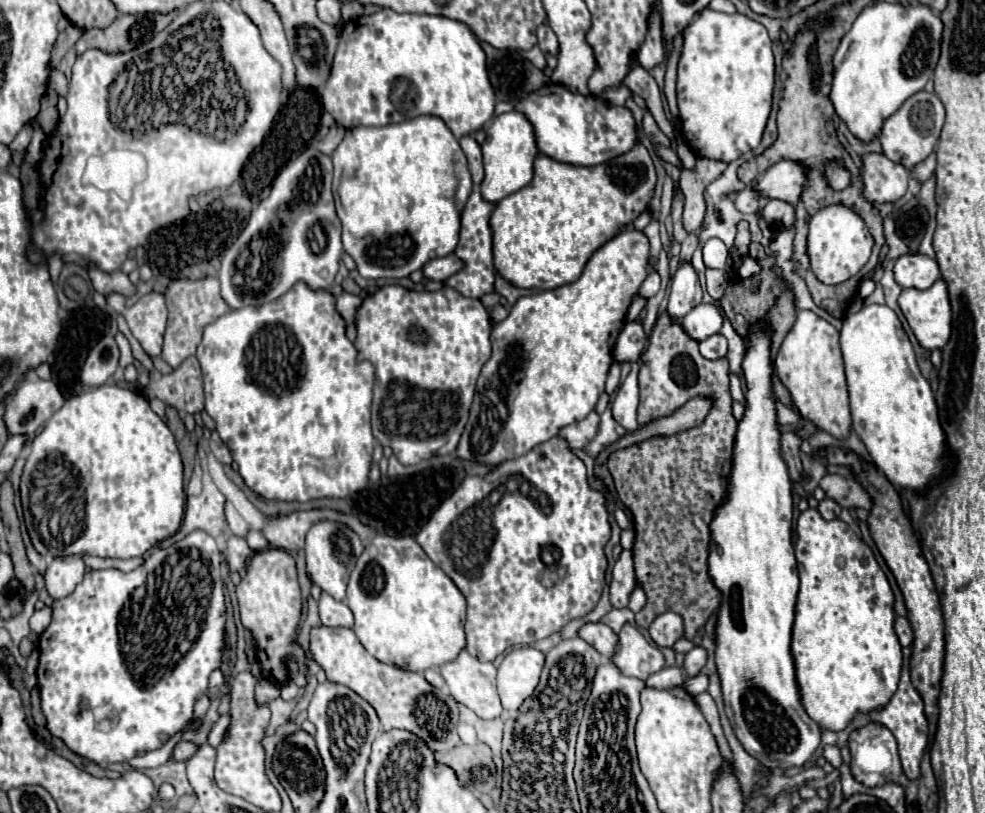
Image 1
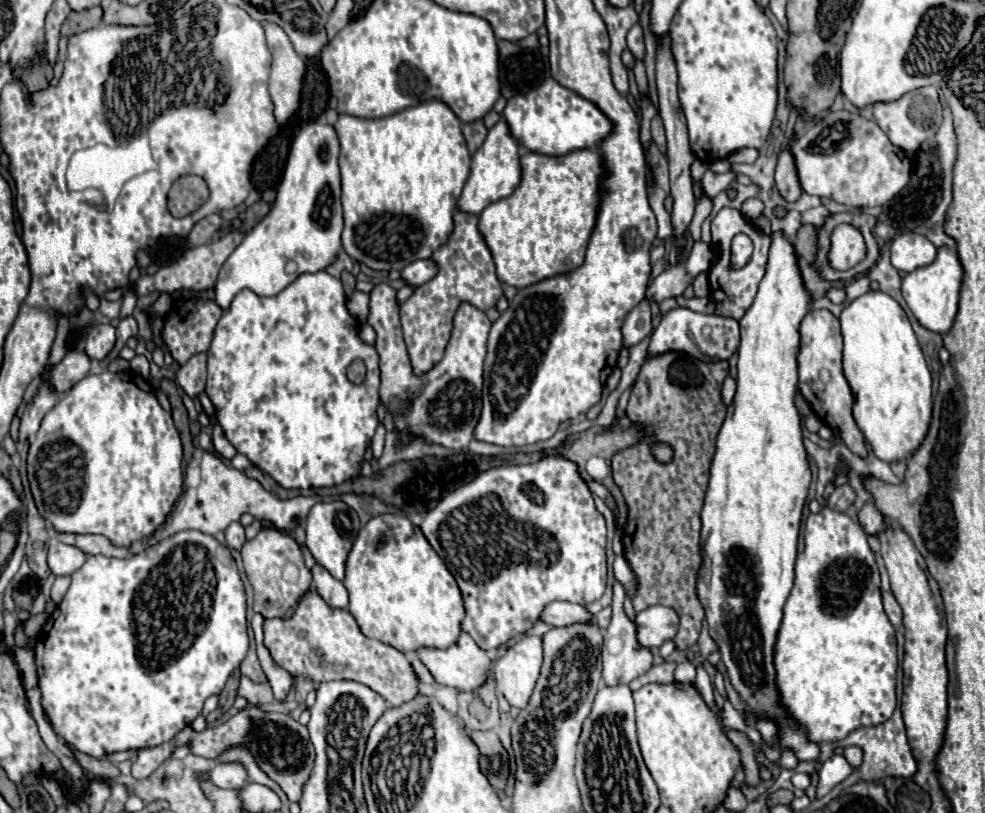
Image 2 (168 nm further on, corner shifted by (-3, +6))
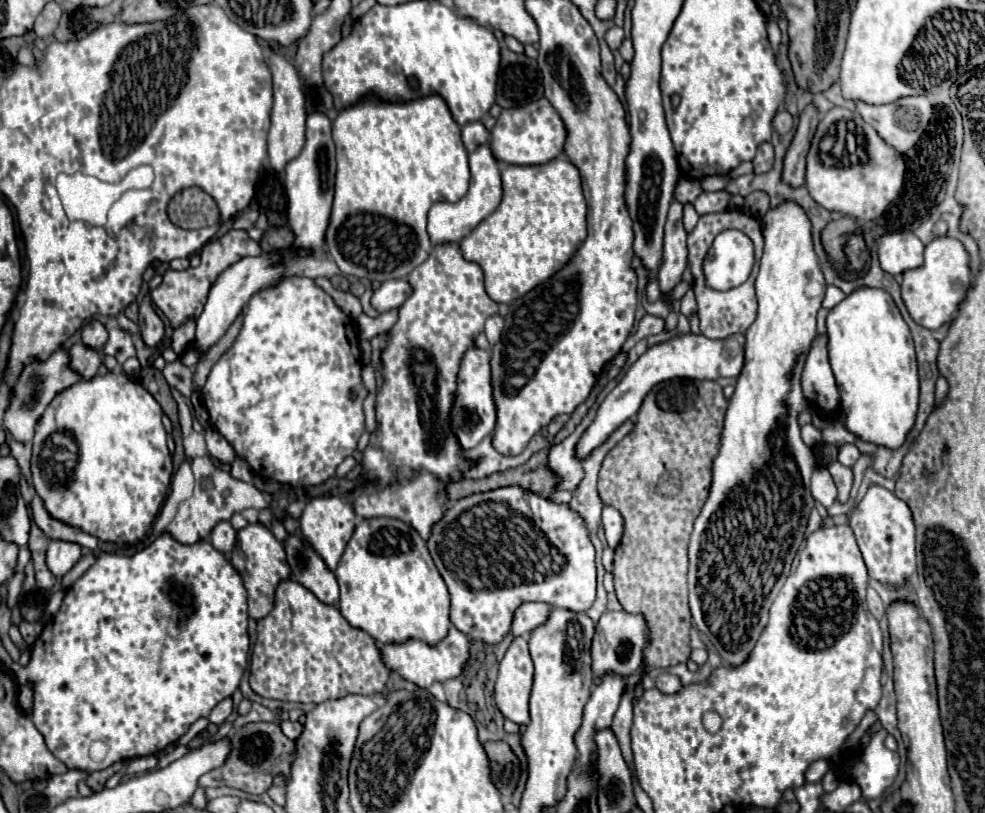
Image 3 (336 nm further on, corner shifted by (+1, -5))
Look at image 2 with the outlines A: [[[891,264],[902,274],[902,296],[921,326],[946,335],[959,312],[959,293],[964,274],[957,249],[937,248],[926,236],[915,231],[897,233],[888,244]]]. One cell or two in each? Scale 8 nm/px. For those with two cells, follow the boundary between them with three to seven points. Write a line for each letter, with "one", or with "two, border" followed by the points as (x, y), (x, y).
A: two, border (937, 248), (935, 257), (930, 263), (902, 274)

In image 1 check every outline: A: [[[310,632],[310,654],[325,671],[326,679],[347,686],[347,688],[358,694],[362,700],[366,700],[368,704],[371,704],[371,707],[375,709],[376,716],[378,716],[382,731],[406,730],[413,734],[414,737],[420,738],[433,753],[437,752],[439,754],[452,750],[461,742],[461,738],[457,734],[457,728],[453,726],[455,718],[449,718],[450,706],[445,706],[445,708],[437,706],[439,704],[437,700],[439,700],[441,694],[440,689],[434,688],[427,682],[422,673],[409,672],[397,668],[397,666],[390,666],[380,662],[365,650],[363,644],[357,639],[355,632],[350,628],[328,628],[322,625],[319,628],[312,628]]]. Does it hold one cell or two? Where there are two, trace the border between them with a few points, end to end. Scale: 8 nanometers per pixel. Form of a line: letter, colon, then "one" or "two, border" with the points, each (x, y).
A: one

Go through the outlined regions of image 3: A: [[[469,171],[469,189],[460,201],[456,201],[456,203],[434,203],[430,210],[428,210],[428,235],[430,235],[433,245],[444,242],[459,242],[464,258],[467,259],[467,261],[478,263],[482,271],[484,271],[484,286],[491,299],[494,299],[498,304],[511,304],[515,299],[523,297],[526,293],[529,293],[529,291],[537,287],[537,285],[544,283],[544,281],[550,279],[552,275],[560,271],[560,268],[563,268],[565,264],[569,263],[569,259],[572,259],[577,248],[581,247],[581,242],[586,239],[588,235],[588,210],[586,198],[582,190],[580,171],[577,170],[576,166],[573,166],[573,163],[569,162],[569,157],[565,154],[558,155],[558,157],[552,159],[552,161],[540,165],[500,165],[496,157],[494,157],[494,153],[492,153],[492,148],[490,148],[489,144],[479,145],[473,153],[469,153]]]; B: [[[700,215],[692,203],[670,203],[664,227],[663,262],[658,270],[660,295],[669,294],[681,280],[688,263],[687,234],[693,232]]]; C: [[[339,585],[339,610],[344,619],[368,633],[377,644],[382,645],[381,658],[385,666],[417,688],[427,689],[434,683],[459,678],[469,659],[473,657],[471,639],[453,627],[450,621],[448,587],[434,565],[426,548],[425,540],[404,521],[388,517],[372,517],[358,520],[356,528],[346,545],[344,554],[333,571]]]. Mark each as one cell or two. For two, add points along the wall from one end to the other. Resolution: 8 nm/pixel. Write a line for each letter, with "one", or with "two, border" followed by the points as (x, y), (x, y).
A: two, border (500, 165), (503, 192), (499, 203), (488, 216), (458, 241)
B: two, border (684, 204), (681, 220), (687, 233)
C: two, border (452, 626), (444, 637), (434, 644), (409, 638), (402, 642), (382, 645)

